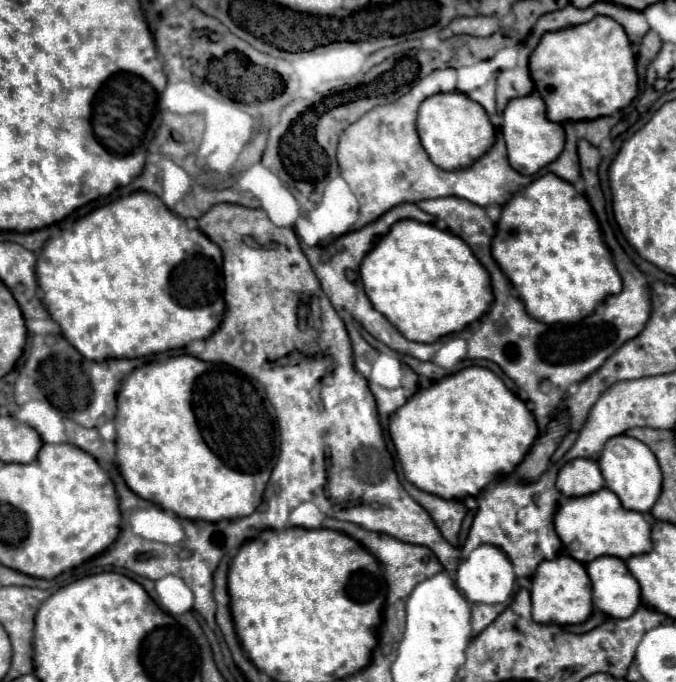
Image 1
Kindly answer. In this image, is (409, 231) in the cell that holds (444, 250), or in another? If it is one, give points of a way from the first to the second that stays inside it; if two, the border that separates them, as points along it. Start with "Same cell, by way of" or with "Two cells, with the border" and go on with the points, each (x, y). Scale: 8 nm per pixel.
Same cell, by way of (437, 237)

